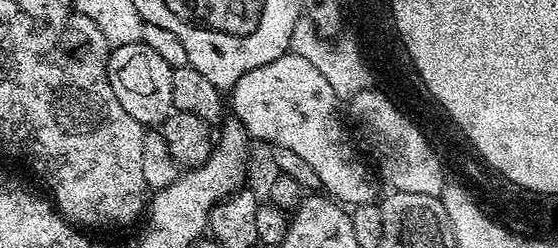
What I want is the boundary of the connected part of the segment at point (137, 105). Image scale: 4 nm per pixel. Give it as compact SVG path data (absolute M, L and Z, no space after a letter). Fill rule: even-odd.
M141 40L127 45L116 45L111 48L110 58L106 64L108 83L112 87L116 99L120 99L120 107L132 115L143 127L158 127L170 116L174 109L172 103L172 75L174 69L152 47L142 44Z

